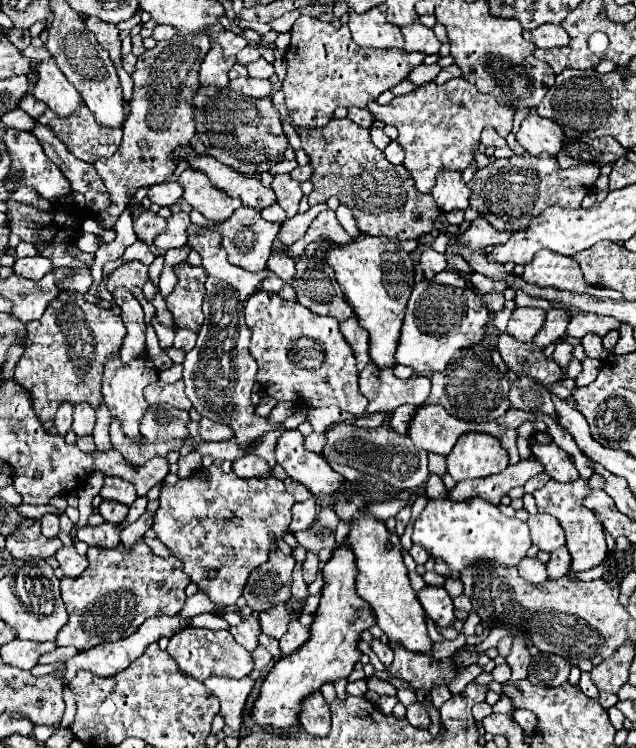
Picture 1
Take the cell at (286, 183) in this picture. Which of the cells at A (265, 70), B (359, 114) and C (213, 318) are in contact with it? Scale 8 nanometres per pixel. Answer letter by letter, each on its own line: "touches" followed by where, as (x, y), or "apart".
A: apart
B: apart
C: apart

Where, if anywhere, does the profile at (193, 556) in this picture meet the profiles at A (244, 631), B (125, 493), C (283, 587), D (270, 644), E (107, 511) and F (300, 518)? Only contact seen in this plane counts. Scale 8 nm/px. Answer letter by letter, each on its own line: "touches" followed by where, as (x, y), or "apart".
A: apart
B: apart
C: touches (255, 568)
D: apart
E: apart
F: touches (291, 517)

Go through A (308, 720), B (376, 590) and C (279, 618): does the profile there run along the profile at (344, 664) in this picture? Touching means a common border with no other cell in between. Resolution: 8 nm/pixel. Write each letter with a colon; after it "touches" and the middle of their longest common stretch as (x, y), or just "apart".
A: touches (301, 706)
B: touches (355, 580)
C: apart

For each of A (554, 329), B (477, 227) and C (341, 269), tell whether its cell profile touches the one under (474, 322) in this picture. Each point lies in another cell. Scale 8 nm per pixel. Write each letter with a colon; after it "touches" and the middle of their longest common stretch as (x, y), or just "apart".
A: apart
B: apart
C: touches (402, 323)

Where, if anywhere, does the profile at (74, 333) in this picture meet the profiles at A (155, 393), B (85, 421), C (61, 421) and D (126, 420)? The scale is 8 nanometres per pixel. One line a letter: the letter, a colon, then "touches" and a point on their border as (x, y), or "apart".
A: apart
B: touches (89, 404)
C: touches (59, 407)
D: touches (102, 375)

